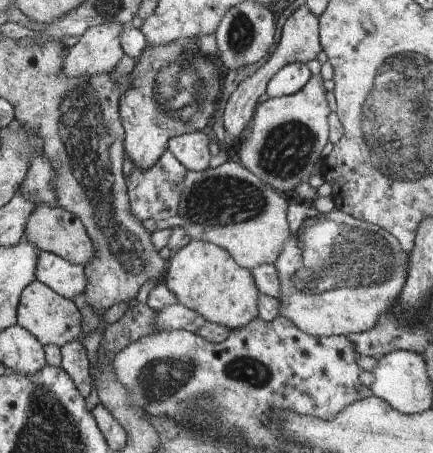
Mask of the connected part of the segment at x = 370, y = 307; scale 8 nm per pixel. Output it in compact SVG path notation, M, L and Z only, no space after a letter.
M305 201L289 204L288 221L291 226L289 242L273 264L280 278L280 315L314 337L330 335L349 336L369 331L389 308L402 300L402 291L410 276L410 253L402 248L400 240L384 228L367 223L341 210L320 214Z

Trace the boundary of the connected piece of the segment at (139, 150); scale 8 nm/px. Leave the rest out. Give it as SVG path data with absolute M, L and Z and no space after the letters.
M184 39L158 46L146 45L130 74L131 85L122 99L122 120L126 128L126 152L133 163L131 167L152 168L169 148L170 139L183 133L204 130L206 118L214 112L214 100L218 96L218 64L196 52L196 39Z

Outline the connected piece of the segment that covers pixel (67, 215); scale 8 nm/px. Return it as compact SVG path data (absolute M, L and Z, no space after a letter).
M42 202L29 217L24 238L41 251L50 251L76 265L85 266L96 254L93 239L89 236L82 220L67 209Z

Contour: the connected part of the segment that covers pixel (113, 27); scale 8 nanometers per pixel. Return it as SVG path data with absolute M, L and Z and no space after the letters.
M112 22L90 27L78 43L69 48L65 62L66 76L80 78L114 71L124 55L121 44L124 30L124 25Z

